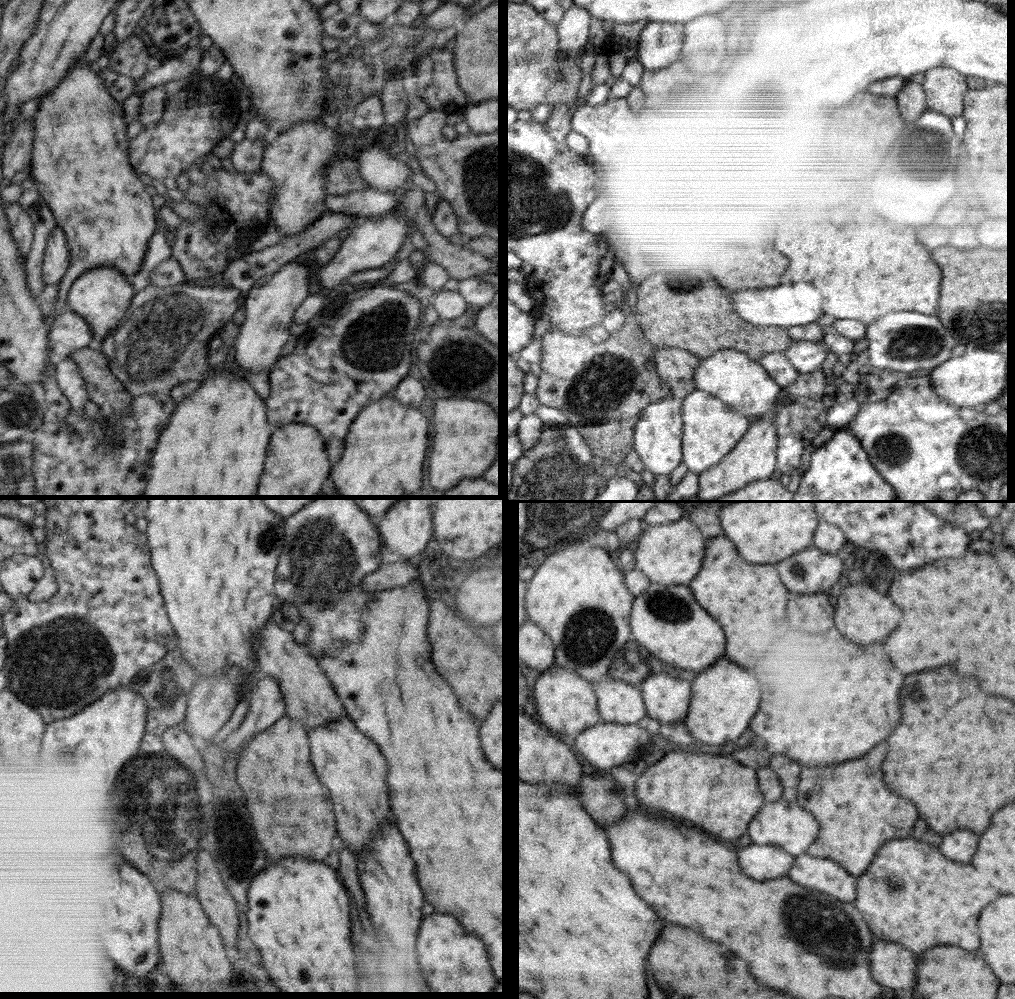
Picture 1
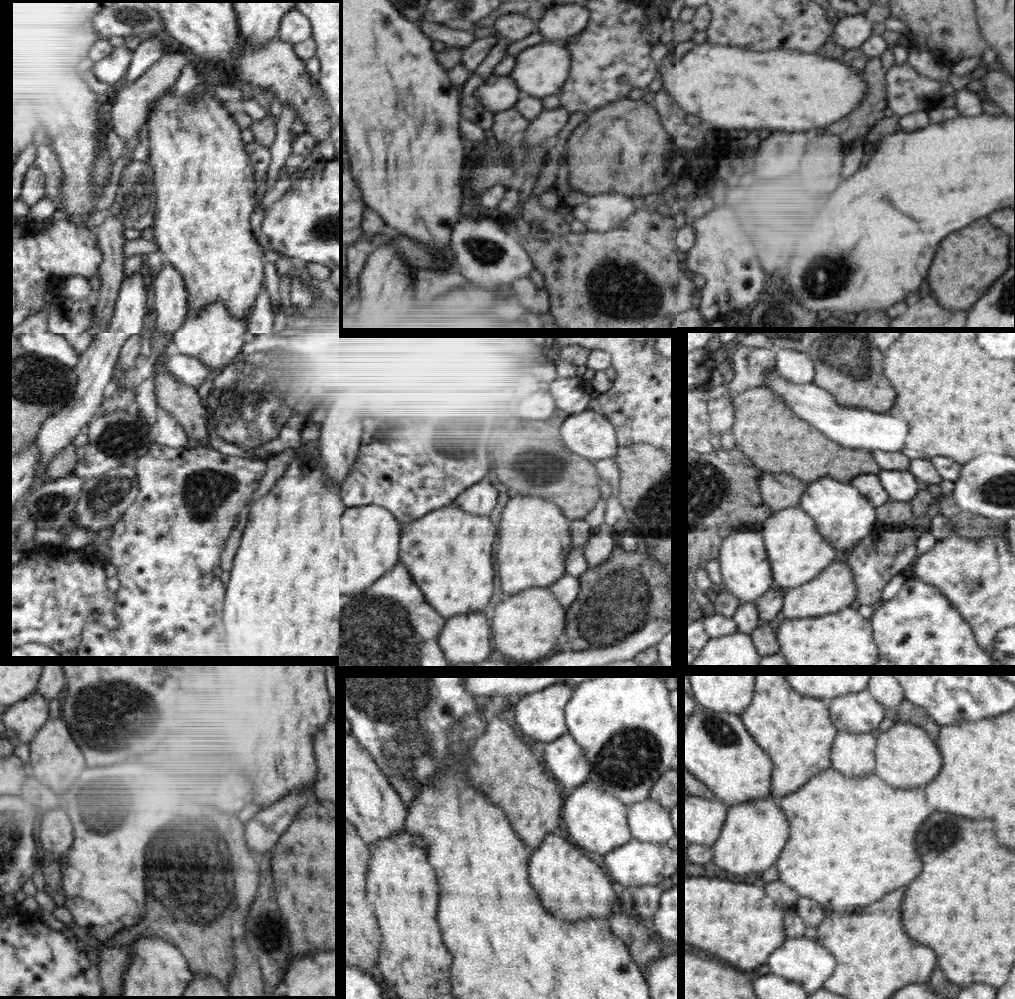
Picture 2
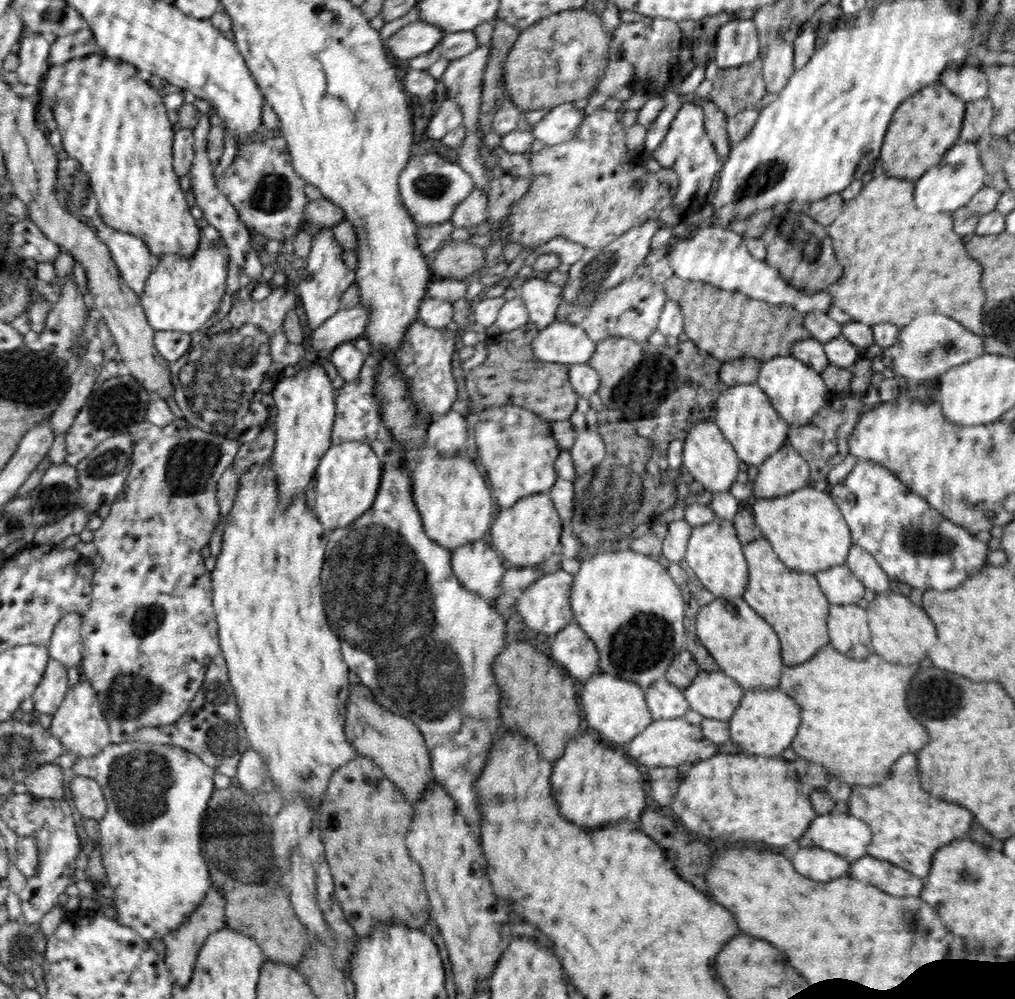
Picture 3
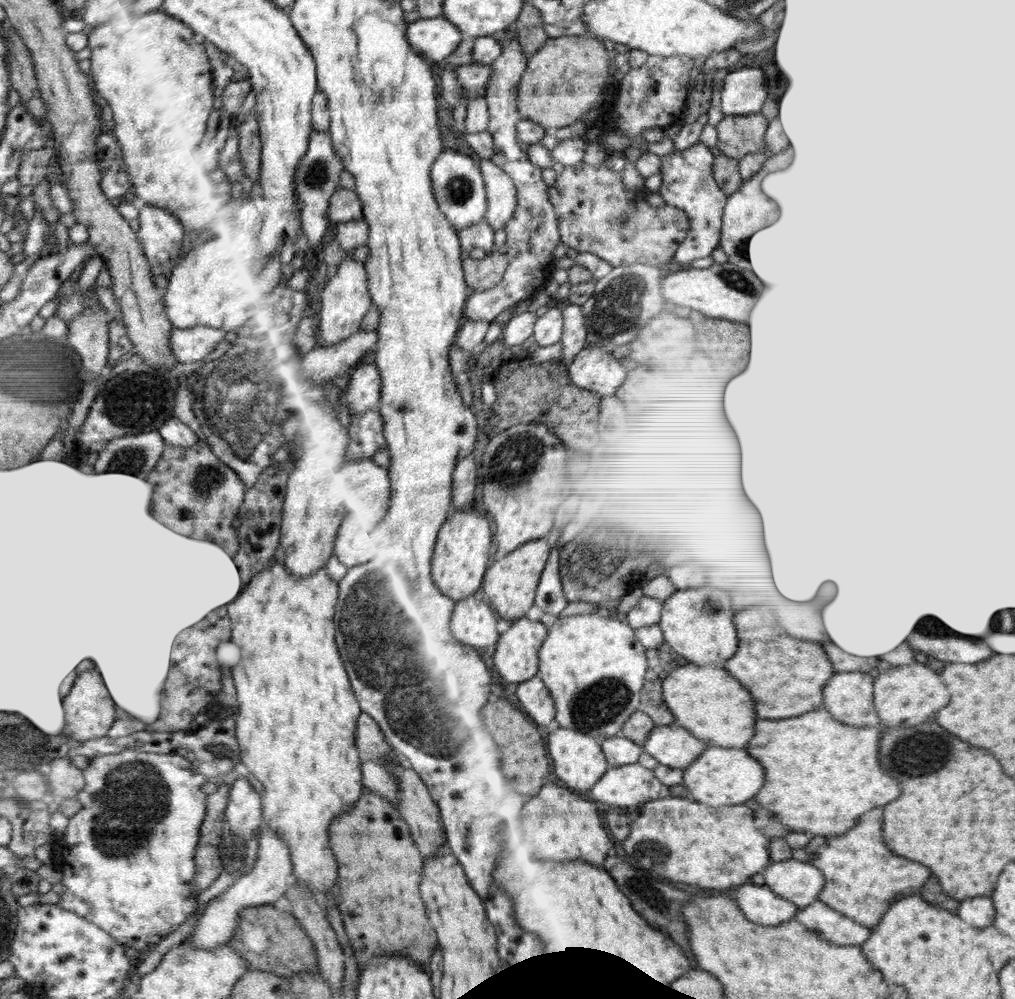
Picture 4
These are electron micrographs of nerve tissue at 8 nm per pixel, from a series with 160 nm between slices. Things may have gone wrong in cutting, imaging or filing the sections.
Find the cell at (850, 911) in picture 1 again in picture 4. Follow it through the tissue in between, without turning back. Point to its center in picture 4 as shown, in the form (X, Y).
(793, 991)

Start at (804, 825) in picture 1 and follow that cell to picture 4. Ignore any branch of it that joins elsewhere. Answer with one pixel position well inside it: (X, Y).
(798, 882)

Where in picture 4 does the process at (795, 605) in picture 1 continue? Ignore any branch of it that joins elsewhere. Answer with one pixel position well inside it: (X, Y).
(849, 697)

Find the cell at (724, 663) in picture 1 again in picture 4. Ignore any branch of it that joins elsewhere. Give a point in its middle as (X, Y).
(725, 777)

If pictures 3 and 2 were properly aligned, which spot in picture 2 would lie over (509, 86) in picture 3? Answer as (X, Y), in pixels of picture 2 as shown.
(559, 166)

